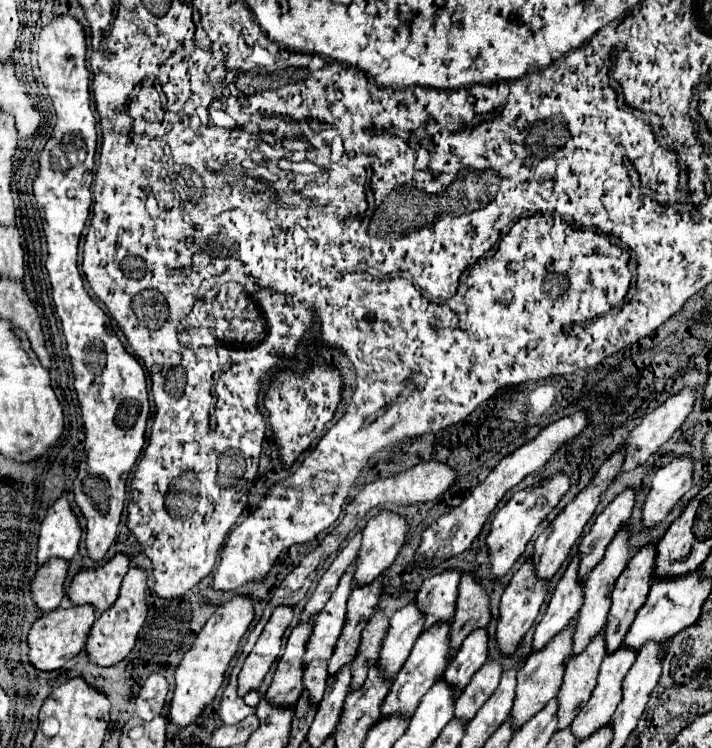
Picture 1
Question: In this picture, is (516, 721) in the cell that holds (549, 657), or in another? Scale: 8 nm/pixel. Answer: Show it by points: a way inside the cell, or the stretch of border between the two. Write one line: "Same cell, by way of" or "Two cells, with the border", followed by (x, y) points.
Same cell, by way of (535, 690)

